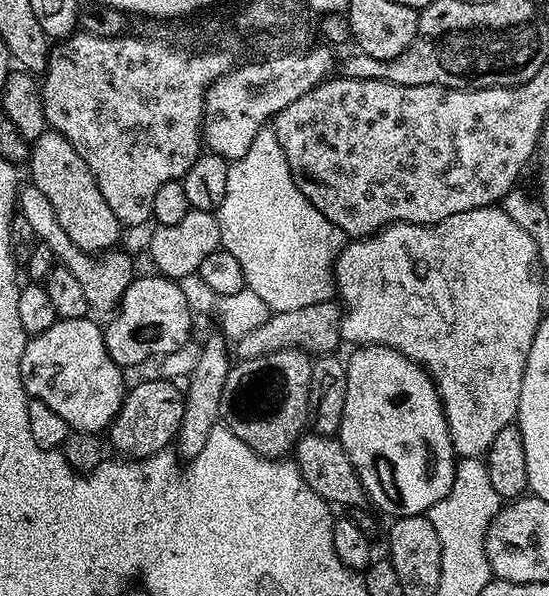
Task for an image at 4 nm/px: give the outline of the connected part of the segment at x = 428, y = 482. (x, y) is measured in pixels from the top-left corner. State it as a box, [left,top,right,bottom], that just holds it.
[336,345,456,519]

